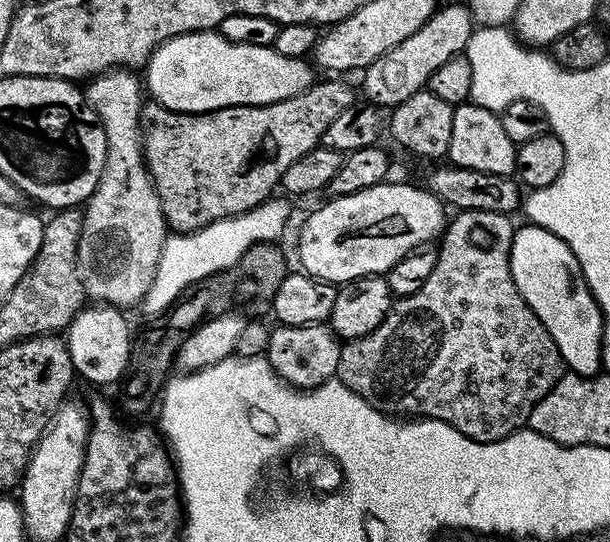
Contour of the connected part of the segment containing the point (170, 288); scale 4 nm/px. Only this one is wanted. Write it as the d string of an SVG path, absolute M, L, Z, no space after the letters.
M275 196L256 206L254 210L234 214L232 218L222 218L191 234L172 233L161 248L161 260L157 264L149 292L143 297L142 309L147 309L151 316L159 316L170 310L186 286L192 286L205 276L229 268L237 260L241 260L243 253L253 244L279 240L290 214L290 208L279 196Z

